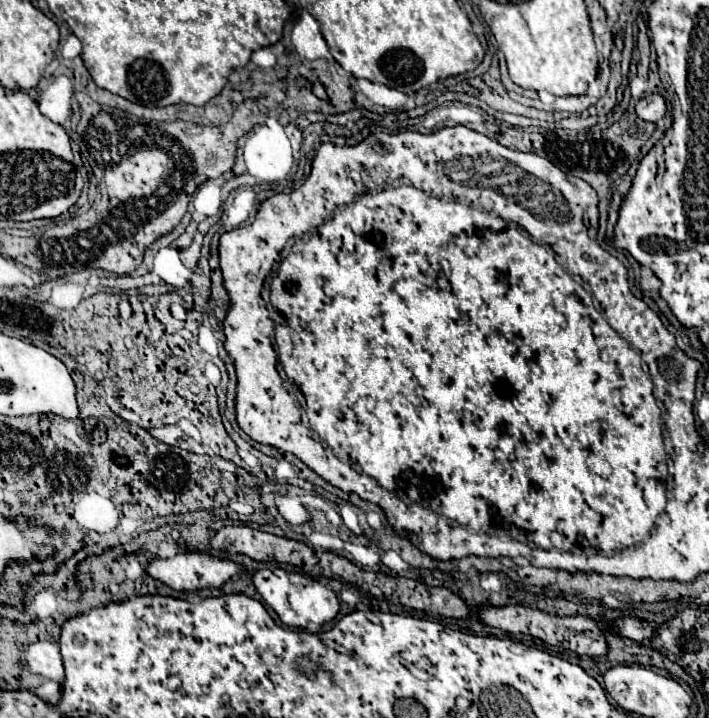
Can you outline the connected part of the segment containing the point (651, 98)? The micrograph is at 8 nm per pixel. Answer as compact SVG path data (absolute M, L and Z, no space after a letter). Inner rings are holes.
M649 93L637 103L635 111L641 119L657 123L659 119L663 119L663 115L667 111L667 105L665 105L665 99L663 99L661 93Z

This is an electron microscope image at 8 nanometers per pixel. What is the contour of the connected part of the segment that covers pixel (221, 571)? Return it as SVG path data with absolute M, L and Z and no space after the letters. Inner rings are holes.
M177 553L167 559L153 559L147 573L177 591L195 591L203 587L221 587L229 577L241 573L241 567L227 559L213 559L201 553Z

